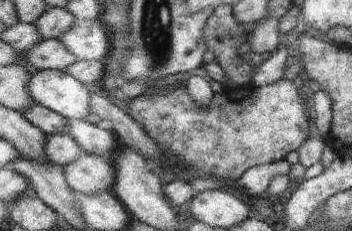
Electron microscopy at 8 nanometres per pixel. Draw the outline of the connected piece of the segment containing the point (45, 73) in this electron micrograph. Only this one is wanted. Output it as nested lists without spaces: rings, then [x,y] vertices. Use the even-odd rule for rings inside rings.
[[[31,70],[26,88],[35,103],[67,120],[81,120],[89,113],[89,91],[63,70]]]

